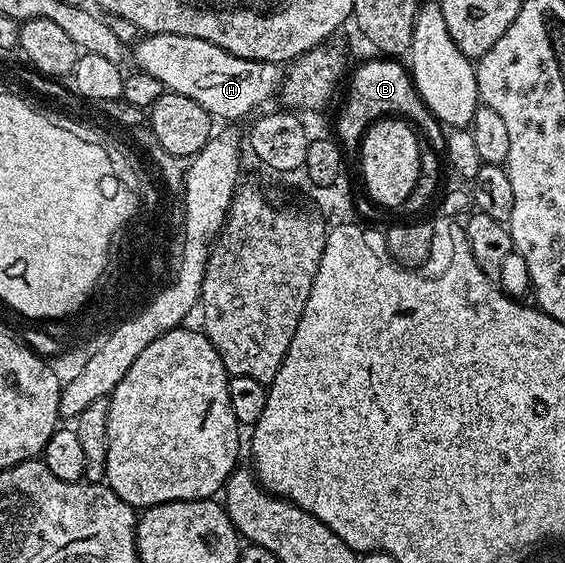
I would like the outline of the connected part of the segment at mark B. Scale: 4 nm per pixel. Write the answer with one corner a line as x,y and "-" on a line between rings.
376,56
373,62
364,62
356,71
351,74
346,82
346,90
348,86
348,95
344,98
344,107
340,110
340,115
336,118
336,130
338,141
341,147
349,148
348,146
355,147
361,141
362,134
365,128
372,125
373,122
379,122
380,119
389,116
399,116
407,120
418,131
419,137
422,139
423,145
434,148
440,152
444,149
444,139
446,137
445,127
432,115
432,110
422,100
422,96
416,90
416,84
412,80
412,76
407,65
404,66
400,60
389,60
384,56

